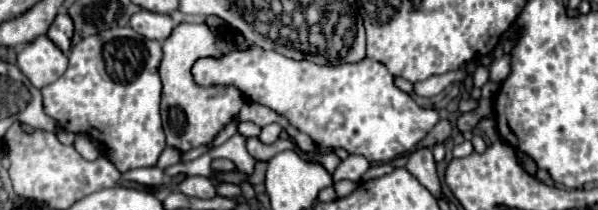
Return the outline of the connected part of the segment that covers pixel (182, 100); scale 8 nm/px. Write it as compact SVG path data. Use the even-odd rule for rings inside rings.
M179 23L173 33L163 41L163 61L159 73L163 81L161 107L165 107L165 135L167 145L181 151L211 143L219 135L219 131L239 115L239 109L245 103L245 97L237 87L201 87L193 81L191 67L201 57L223 57L223 51L217 47L217 36L207 23Z

